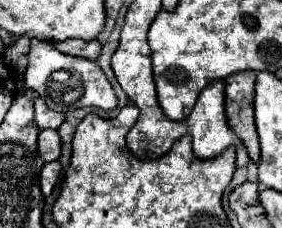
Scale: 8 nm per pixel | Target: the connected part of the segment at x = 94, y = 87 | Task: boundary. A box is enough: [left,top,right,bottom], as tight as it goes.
[25,39,117,113]

